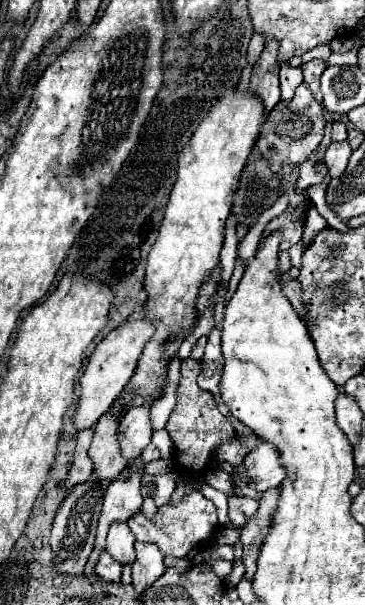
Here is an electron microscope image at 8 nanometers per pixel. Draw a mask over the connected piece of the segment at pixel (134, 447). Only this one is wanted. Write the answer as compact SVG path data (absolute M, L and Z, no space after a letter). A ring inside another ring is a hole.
M149 405L127 409L125 415L123 415L123 419L121 419L121 423L119 423L117 441L119 441L121 455L123 455L123 459L125 459L127 465L133 459L141 457L143 449L151 443L153 429L151 429L149 411L151 411Z

